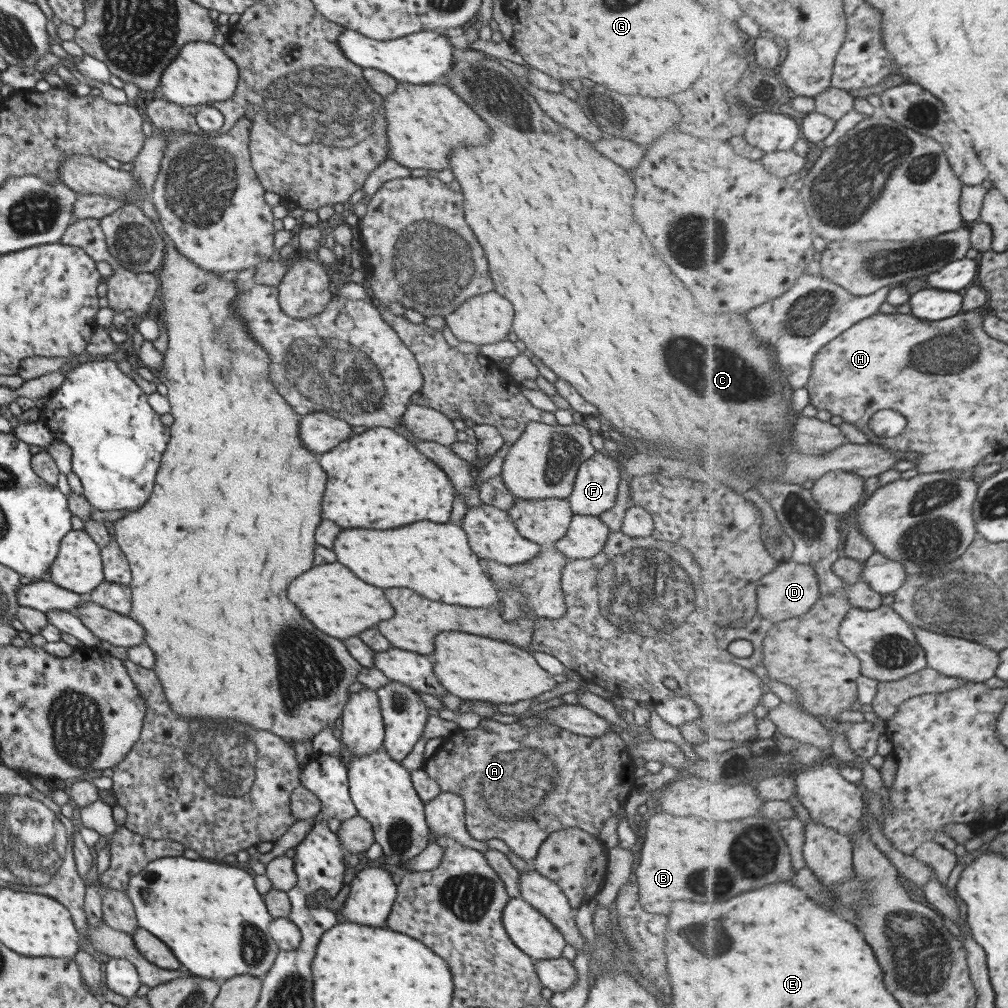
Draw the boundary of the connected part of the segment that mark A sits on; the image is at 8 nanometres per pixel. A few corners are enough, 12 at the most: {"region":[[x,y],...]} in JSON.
{"region":[[481,719],[421,769],[526,863],[598,838],[634,785],[618,733]]}

